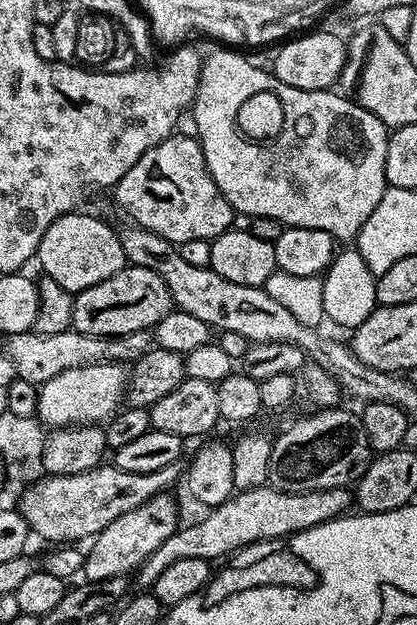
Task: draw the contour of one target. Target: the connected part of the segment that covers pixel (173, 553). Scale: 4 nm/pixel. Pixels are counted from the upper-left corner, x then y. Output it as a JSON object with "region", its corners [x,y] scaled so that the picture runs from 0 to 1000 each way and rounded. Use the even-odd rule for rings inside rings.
{"region":[[[645,778],[597,781],[583,787],[564,786],[549,800],[520,813],[501,814],[477,838],[429,843],[331,907],[329,939],[341,944],[367,942],[374,925],[412,906],[412,899],[432,899],[432,893],[489,893],[506,899],[549,891],[576,877],[600,870],[621,870],[626,864],[671,864],[681,858],[703,858],[707,851],[727,851],[748,842],[767,842],[789,832],[837,821],[844,813],[844,787],[837,779],[789,781],[787,784],[748,784],[746,787],[674,787]]]}

